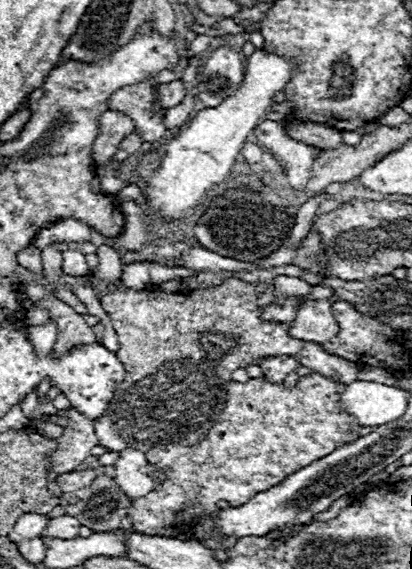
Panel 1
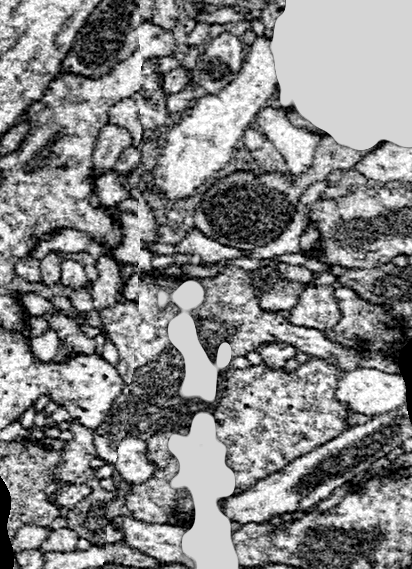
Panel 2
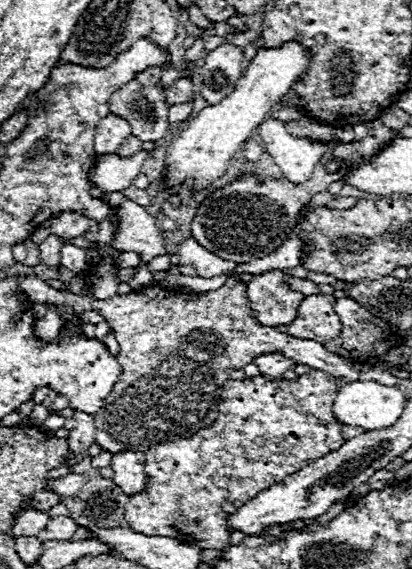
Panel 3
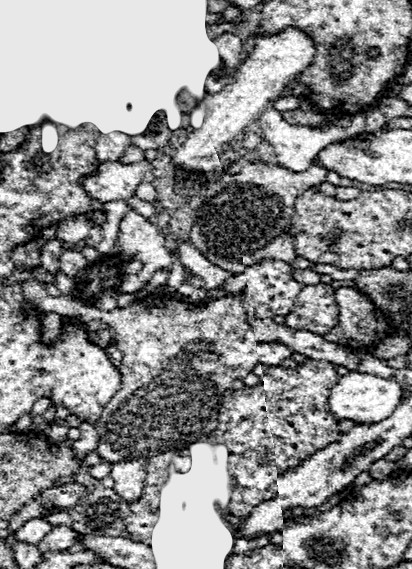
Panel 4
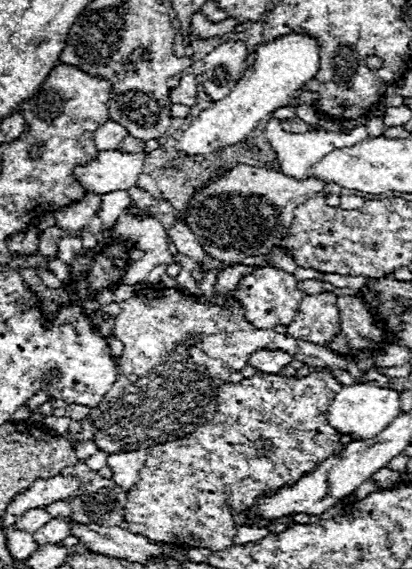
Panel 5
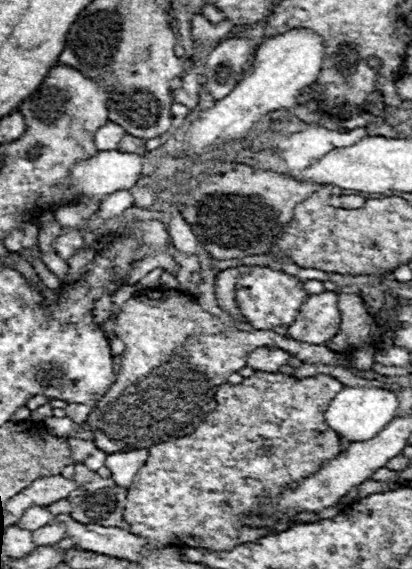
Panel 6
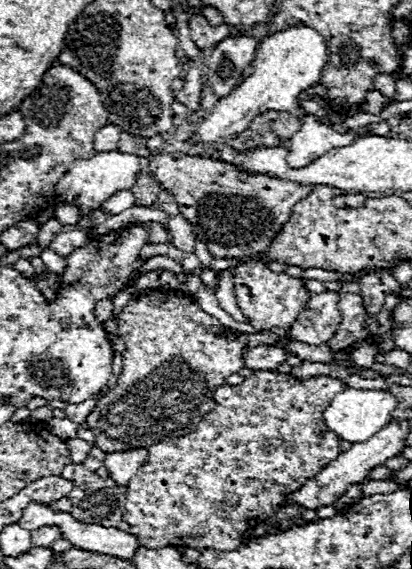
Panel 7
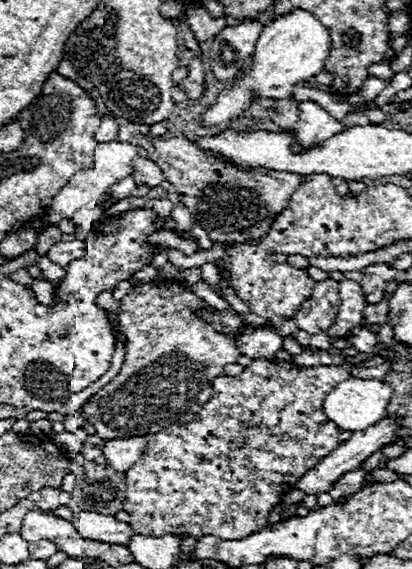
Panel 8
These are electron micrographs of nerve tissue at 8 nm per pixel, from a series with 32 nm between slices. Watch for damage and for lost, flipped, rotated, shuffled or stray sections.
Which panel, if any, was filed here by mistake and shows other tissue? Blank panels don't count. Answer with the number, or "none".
none

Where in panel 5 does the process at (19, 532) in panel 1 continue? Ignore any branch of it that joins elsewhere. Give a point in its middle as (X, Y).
(32, 521)

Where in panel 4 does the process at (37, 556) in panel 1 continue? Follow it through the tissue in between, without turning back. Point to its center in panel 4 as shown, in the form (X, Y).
(27, 556)

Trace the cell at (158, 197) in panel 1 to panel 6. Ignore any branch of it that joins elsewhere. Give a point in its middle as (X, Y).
(285, 65)

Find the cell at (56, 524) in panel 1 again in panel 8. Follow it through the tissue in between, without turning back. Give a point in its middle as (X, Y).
(45, 549)

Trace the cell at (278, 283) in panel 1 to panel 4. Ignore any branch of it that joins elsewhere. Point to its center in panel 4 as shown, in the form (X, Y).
(304, 277)

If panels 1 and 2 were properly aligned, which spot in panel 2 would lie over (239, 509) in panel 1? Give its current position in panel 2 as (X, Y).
(240, 497)

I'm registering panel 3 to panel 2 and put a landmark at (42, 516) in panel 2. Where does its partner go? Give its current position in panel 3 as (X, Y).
(43, 504)

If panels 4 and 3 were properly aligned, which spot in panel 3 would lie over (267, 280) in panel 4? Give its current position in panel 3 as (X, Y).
(268, 289)

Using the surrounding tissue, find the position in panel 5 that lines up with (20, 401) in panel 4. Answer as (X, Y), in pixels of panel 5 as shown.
(19, 392)

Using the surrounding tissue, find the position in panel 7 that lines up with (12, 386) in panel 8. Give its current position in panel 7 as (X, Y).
(12, 375)

